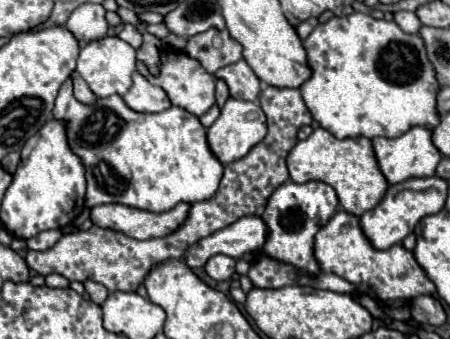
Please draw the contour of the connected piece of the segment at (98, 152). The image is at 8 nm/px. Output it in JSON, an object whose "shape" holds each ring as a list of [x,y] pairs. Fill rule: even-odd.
{"shape":[[[66,80],[52,114],[56,120],[64,120],[70,150],[84,164],[88,184],[84,198],[90,208],[118,202],[166,212],[178,202],[208,200],[218,190],[224,166],[214,158],[200,120],[178,106],[158,114],[140,114],[128,108],[118,94],[98,98],[94,106],[88,106],[72,96],[72,84]]]}

